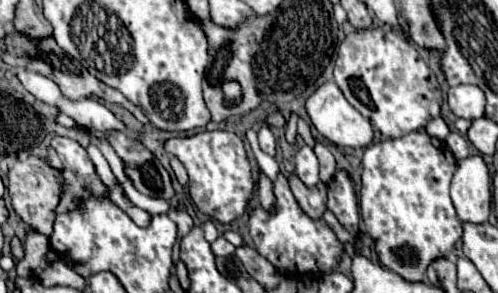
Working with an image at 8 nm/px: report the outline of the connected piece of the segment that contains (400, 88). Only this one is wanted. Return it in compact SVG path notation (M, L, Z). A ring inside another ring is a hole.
M361 29L349 33L337 53L335 83L345 99L369 119L383 137L403 137L423 129L441 109L441 89L435 73L421 59L417 49L393 31Z

